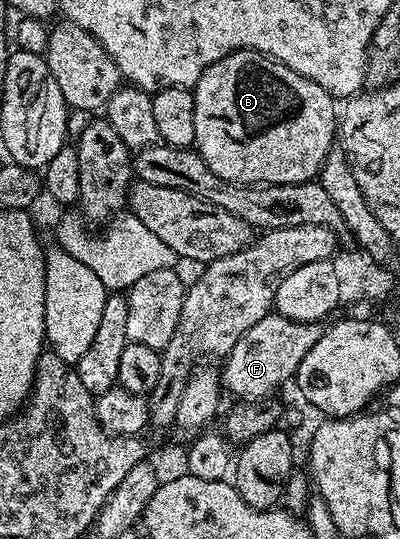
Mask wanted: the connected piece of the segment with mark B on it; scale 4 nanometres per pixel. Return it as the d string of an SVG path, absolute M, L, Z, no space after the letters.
M243 50L227 53L227 57L215 61L215 65L203 69L203 77L199 77L199 81L191 90L195 101L195 150L203 157L207 169L211 169L211 173L215 173L215 177L219 177L223 181L242 185L311 183L320 176L321 166L327 153L334 150L335 140L339 135L339 107L336 107L338 104L335 102L334 96L329 95L327 89L323 89L323 85L315 85L315 81L295 73L295 69L287 69L287 65L265 55L262 51Z

